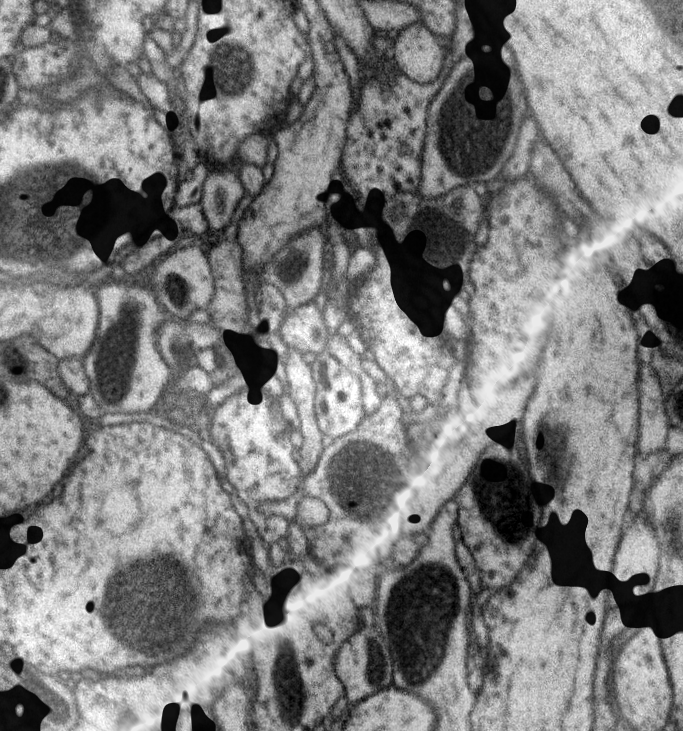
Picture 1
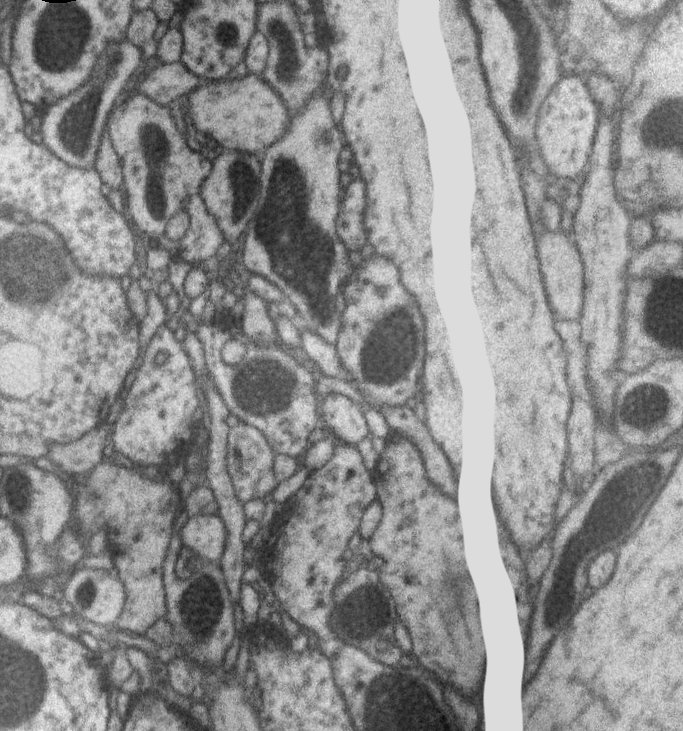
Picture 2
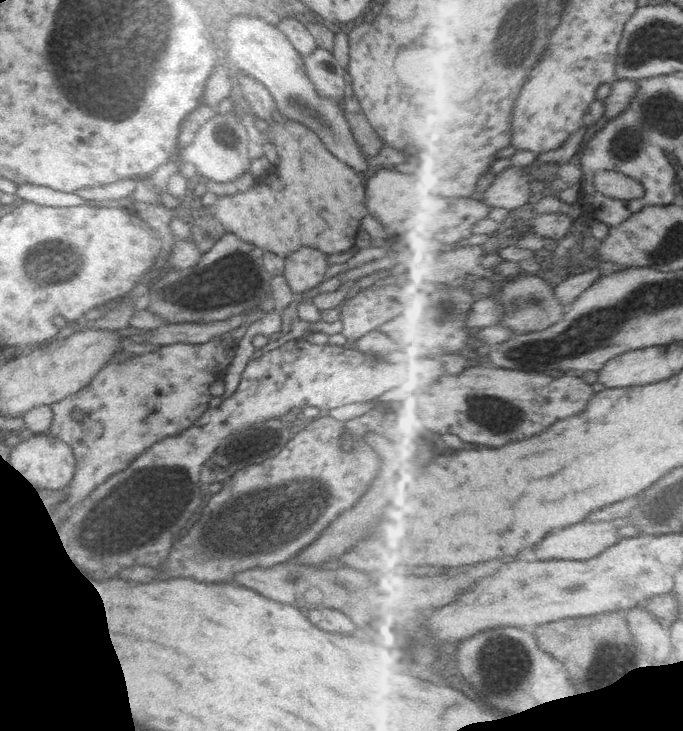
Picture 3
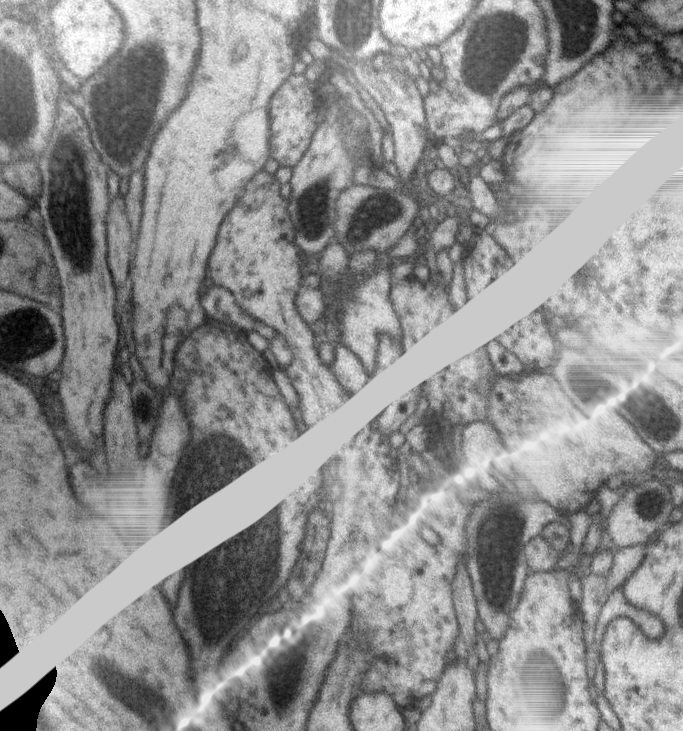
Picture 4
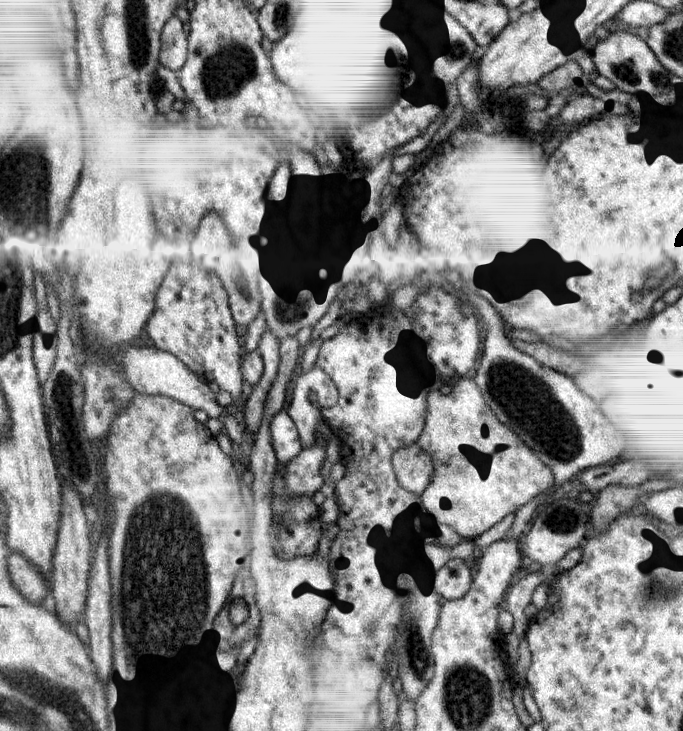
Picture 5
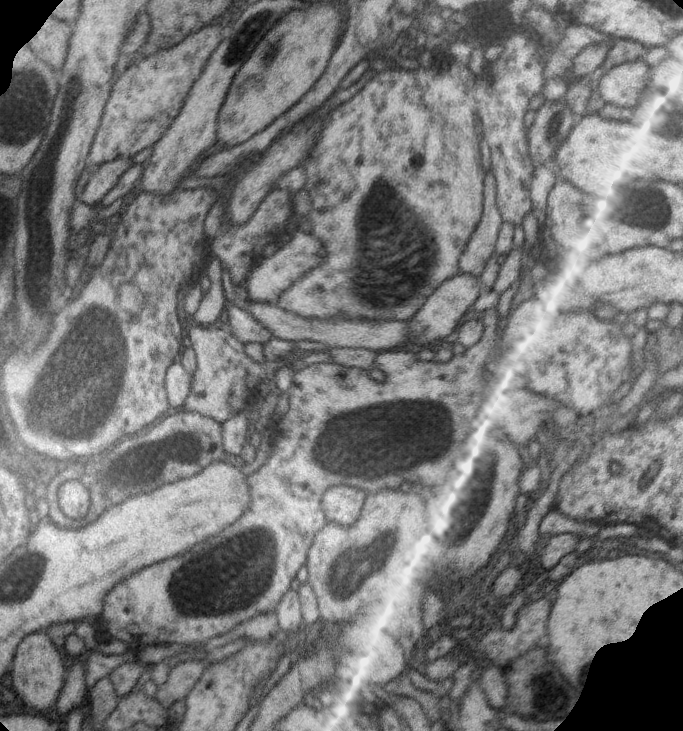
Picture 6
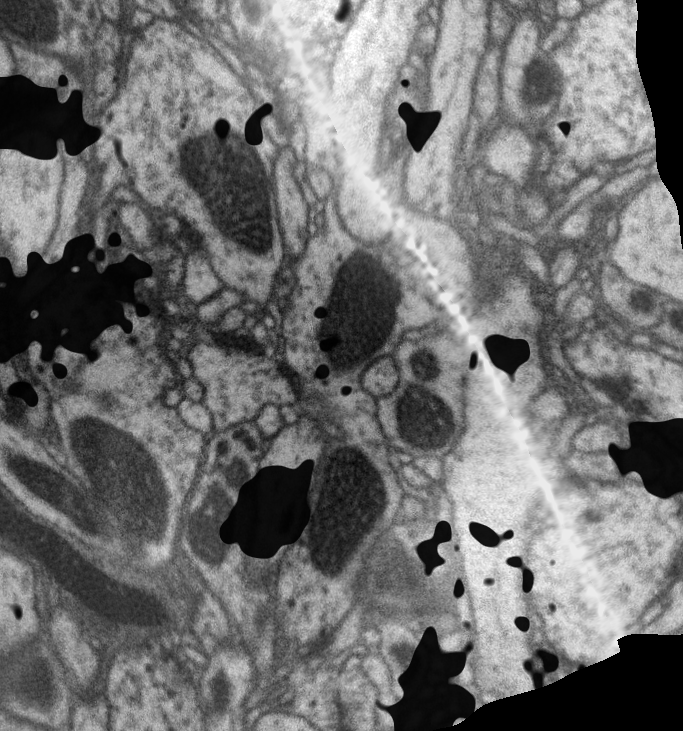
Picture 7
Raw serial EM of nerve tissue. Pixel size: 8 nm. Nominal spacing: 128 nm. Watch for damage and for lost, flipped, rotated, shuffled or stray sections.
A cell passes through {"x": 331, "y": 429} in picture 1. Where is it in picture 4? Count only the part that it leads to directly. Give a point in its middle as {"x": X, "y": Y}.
{"x": 402, "y": 406}

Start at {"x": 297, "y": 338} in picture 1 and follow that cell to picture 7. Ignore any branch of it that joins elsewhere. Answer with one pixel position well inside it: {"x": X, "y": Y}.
{"x": 380, "y": 382}

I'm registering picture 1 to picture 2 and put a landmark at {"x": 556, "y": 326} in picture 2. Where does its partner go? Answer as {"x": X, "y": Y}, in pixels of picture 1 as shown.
{"x": 634, "y": 493}

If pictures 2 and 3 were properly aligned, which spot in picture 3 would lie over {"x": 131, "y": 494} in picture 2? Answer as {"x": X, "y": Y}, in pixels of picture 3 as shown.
{"x": 332, "y": 194}

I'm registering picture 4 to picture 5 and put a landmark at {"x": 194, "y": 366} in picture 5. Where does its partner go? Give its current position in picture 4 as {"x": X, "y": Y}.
{"x": 244, "y": 294}

